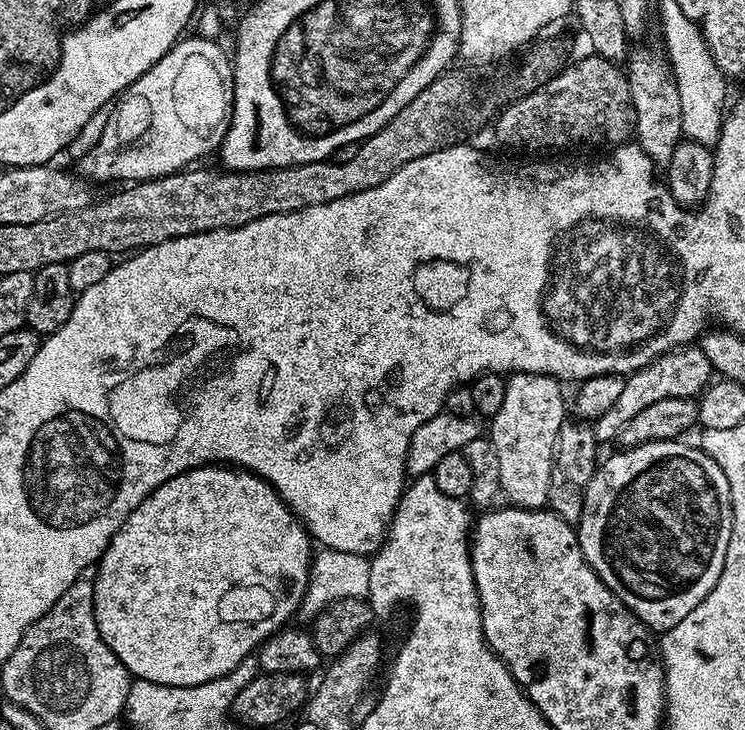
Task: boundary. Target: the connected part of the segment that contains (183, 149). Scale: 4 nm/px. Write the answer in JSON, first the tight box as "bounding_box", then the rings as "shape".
{"bounding_box":[78,38,236,182],"shape":[[[195,38],[196,40],[181,39],[173,46],[170,51],[162,57],[158,63],[150,70],[146,70],[146,74],[142,74],[142,78],[138,78],[133,84],[129,84],[126,91],[115,101],[114,107],[111,109],[108,121],[106,122],[106,130],[102,134],[102,138],[98,138],[98,142],[94,146],[94,150],[90,150],[85,156],[79,157],[78,169],[81,177],[92,180],[124,180],[120,182],[139,182],[142,180],[156,180],[159,176],[169,176],[175,172],[183,172],[189,166],[195,165],[203,156],[208,156],[217,151],[220,143],[224,141],[224,136],[228,132],[228,127],[232,123],[232,103],[234,102],[234,82],[236,79],[232,77],[233,61],[216,45],[217,41],[212,38]]]}

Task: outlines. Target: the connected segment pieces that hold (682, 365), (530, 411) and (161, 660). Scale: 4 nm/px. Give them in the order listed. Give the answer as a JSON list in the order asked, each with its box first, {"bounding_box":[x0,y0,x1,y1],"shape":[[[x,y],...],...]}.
[{"bounding_box":[594,346,713,441],"shape":[[[676,346],[671,352],[657,355],[646,367],[635,369],[625,379],[622,395],[610,406],[610,410],[606,410],[606,414],[594,421],[597,441],[615,441],[618,430],[622,430],[622,426],[626,426],[626,422],[630,422],[630,418],[634,418],[634,414],[638,414],[643,407],[650,406],[650,402],[658,402],[658,398],[699,397],[713,376],[710,362],[698,346]]]},{"bounding_box":[490,372,566,508],"shape":[[[513,372],[506,380],[506,398],[502,398],[502,406],[498,409],[498,414],[494,414],[490,418],[492,424],[492,433],[490,439],[494,450],[498,450],[498,467],[502,474],[502,490],[505,497],[515,507],[518,508],[544,508],[548,502],[548,495],[550,494],[550,474],[552,473],[552,459],[556,453],[556,443],[558,442],[558,430],[564,425],[566,413],[564,413],[564,392],[561,381],[557,380],[555,376],[547,376],[545,372]]]},{"bounding_box":[94,464,314,686],"shape":[[[205,464],[202,468],[191,468],[188,472],[178,474],[174,478],[170,478],[162,486],[158,486],[158,490],[151,492],[149,496],[142,503],[131,512],[126,518],[126,522],[122,522],[120,529],[114,534],[114,538],[109,542],[108,549],[104,551],[103,556],[98,561],[98,567],[94,572],[94,610],[96,611],[96,621],[98,622],[98,630],[102,634],[102,638],[106,642],[106,646],[110,646],[110,650],[114,650],[114,654],[126,666],[126,670],[137,680],[145,680],[146,682],[158,682],[162,686],[198,686],[202,682],[210,682],[214,678],[222,678],[226,674],[230,674],[236,668],[241,667],[245,663],[244,660],[248,655],[255,653],[260,645],[268,640],[285,627],[289,623],[291,616],[297,615],[300,603],[303,600],[304,591],[307,588],[308,569],[312,564],[314,555],[314,544],[308,535],[308,529],[300,523],[292,509],[285,504],[283,498],[276,493],[276,489],[263,480],[262,477],[257,476],[255,472],[241,470],[236,466],[217,466],[216,464]]]}]

